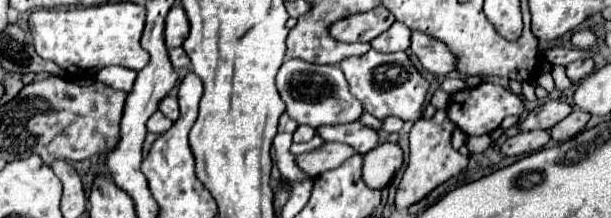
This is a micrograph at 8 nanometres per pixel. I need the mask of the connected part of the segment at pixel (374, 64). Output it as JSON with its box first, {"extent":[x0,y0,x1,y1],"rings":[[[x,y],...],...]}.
{"extent":[340,49,430,121],"rings":[[[370,49],[362,57],[344,59],[340,63],[340,69],[350,83],[352,95],[358,97],[364,103],[366,111],[372,113],[376,119],[384,121],[386,117],[398,117],[402,121],[416,121],[418,117],[422,117],[422,107],[430,83],[418,73],[406,53],[378,53]]]}

